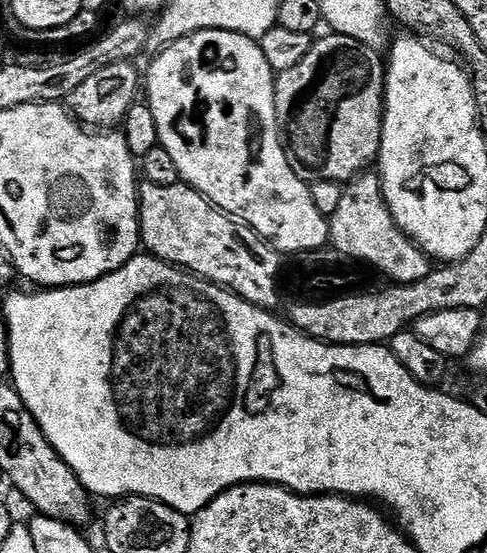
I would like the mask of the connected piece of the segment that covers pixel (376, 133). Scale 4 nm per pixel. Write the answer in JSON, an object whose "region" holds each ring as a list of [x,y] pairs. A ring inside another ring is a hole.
{"region":[[[329,32],[328,37],[313,40],[310,55],[298,63],[298,67],[290,67],[290,71],[279,74],[276,79],[276,113],[282,122],[282,133],[286,138],[286,148],[292,163],[292,170],[302,178],[303,181],[315,183],[317,181],[338,181],[341,183],[351,182],[361,176],[368,164],[375,162],[380,155],[380,144],[382,143],[382,129],[384,127],[384,75],[386,72],[386,61],[377,50],[372,49],[366,43],[358,39],[350,39],[341,33]]]}

